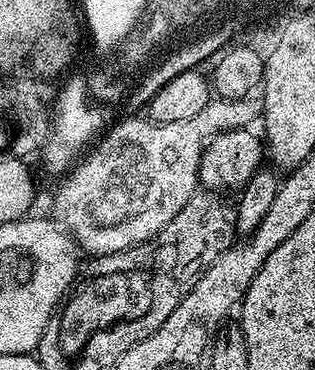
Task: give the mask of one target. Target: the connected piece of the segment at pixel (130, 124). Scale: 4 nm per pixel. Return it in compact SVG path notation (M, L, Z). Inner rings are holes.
M252 94L240 99L213 98L200 113L180 122L157 123L144 116L125 118L115 126L110 125L82 160L60 181L62 183L53 198L52 215L56 223L62 224L71 233L86 255L89 253L106 258L128 251L132 246L157 235L198 191L200 158L208 140L231 129L250 127L262 115L262 95Z

